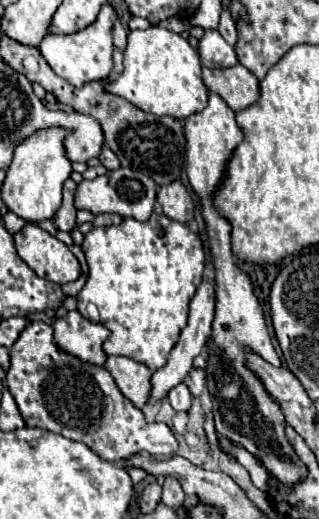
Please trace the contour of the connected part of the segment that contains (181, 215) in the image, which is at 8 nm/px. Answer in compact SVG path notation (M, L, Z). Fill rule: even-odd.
M180 180L160 186L156 200L162 212L176 222L188 224L194 218L194 202L190 198L190 192L186 190L186 186Z

